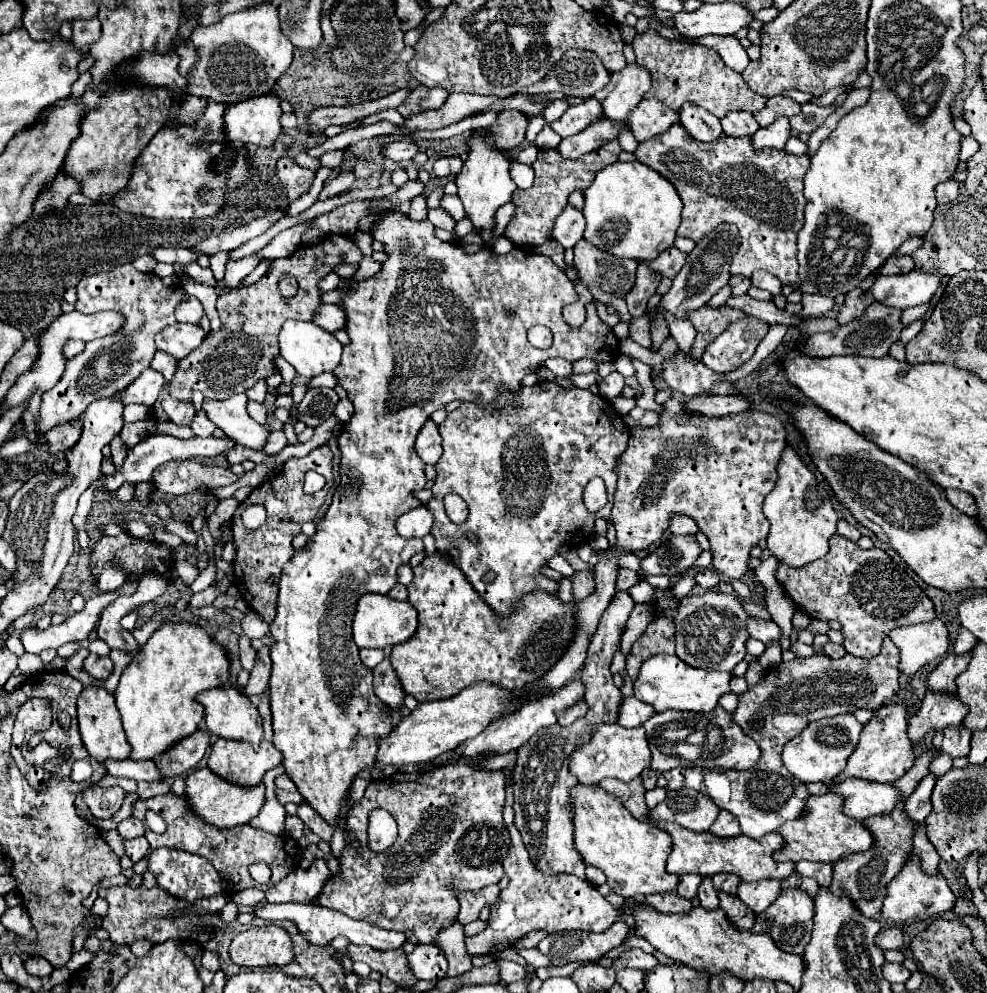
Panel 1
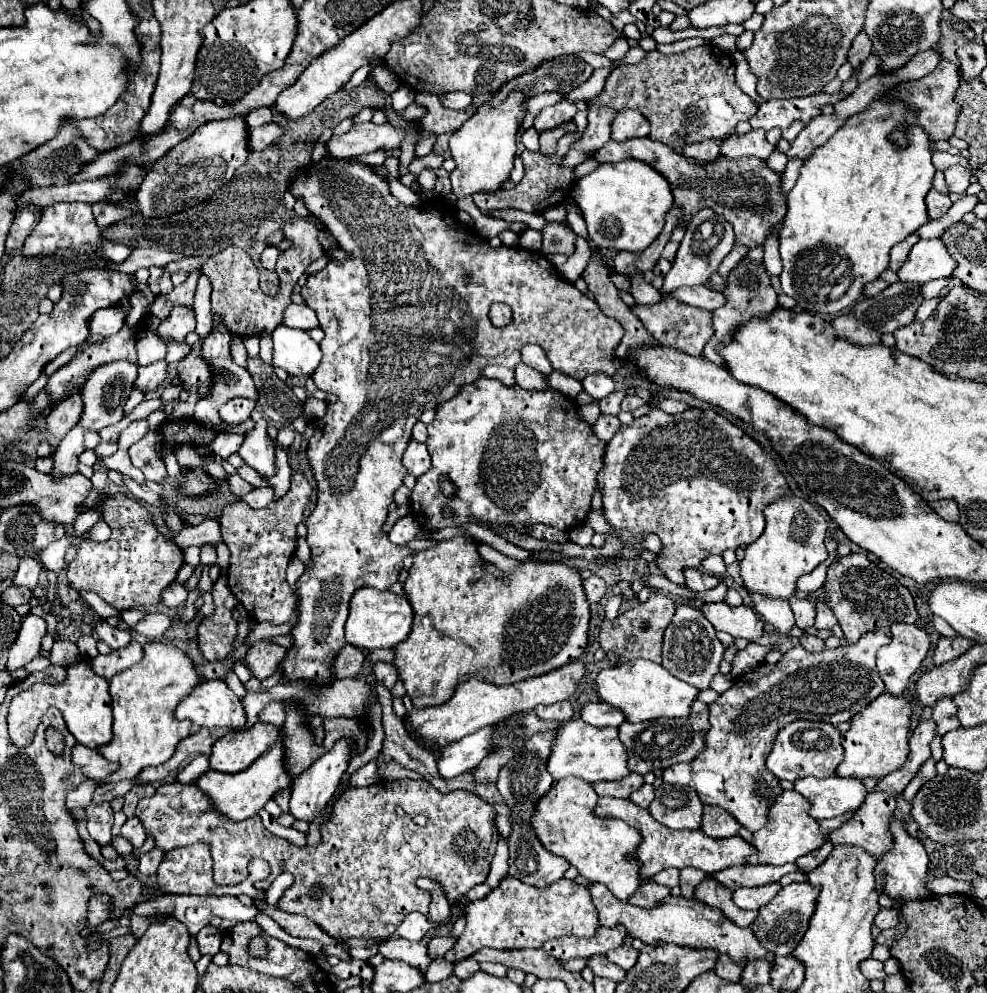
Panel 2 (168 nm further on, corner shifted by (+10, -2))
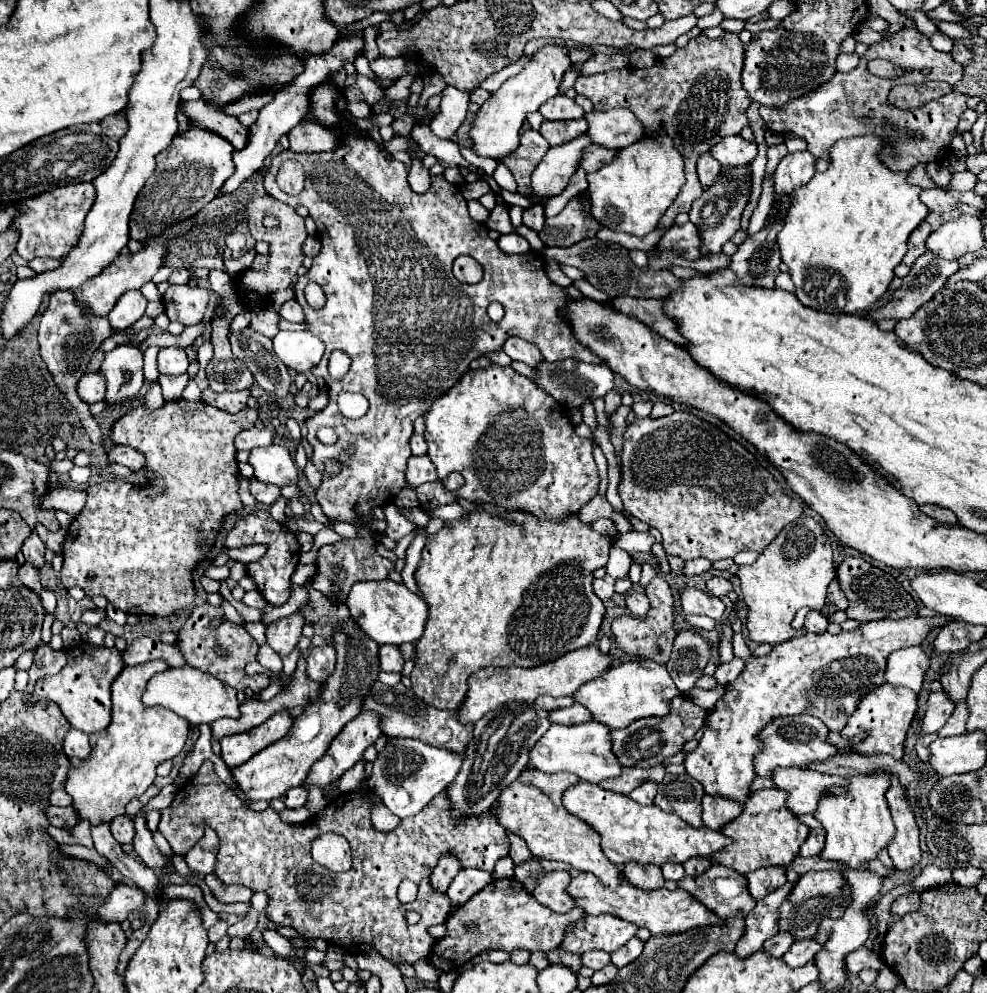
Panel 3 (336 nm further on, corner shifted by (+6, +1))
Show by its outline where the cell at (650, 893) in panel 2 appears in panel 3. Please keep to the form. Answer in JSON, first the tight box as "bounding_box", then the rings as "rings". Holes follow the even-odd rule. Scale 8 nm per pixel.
{"bounding_box":[624,862,664,892],"rings":[[[630,862],[630,866],[624,866],[624,876],[634,888],[644,892],[664,888],[664,876],[660,866],[634,866]]]}

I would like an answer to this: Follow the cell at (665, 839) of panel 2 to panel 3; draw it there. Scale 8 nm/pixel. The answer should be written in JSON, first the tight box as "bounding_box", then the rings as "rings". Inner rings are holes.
{"bounding_box":[564,782,732,866],"rings":[[[578,782],[564,794],[564,806],[570,814],[586,820],[602,836],[604,854],[616,864],[624,866],[626,862],[636,864],[656,864],[666,862],[686,862],[688,858],[706,858],[710,860],[716,852],[732,844],[732,838],[726,838],[722,832],[714,832],[706,826],[694,828],[676,814],[666,814],[658,806],[640,806],[630,796],[608,792],[590,782]]]}

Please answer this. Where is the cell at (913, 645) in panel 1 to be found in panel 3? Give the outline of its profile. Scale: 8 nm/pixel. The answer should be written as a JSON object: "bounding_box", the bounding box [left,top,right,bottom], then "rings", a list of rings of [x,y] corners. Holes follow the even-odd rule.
{"bounding_box":[884,646,928,692],"rings":[[[908,646],[890,654],[884,676],[892,686],[906,686],[914,692],[920,692],[926,670],[928,656],[924,654],[924,650],[920,646]]]}

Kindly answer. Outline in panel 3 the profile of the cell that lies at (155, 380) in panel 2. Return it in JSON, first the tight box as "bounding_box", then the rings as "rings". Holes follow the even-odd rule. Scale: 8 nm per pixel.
{"bounding_box":[158,348,188,376],"rings":[[[164,348],[158,352],[158,370],[166,376],[180,376],[188,370],[188,356],[178,348]]]}

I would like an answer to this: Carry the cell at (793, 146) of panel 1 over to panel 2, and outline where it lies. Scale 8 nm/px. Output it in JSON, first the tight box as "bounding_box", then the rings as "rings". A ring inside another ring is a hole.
{"bounding_box":[766,151,788,175],"rings":[[[774,151],[774,153],[768,157],[768,161],[766,161],[766,163],[770,165],[770,169],[774,169],[774,173],[782,175],[782,173],[784,173],[784,169],[786,169],[786,163],[788,163],[788,159],[786,159],[786,155],[784,155],[784,153],[778,153],[778,151]]]}

